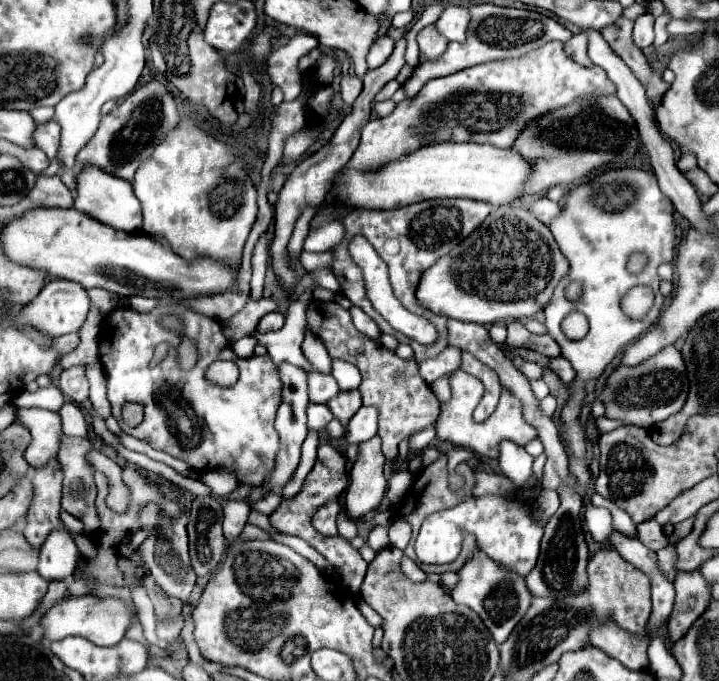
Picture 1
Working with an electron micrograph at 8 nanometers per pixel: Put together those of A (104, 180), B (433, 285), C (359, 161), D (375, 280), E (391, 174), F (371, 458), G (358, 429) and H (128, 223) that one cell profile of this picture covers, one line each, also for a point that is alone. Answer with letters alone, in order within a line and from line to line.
A H
B
C
D
E
F
G

